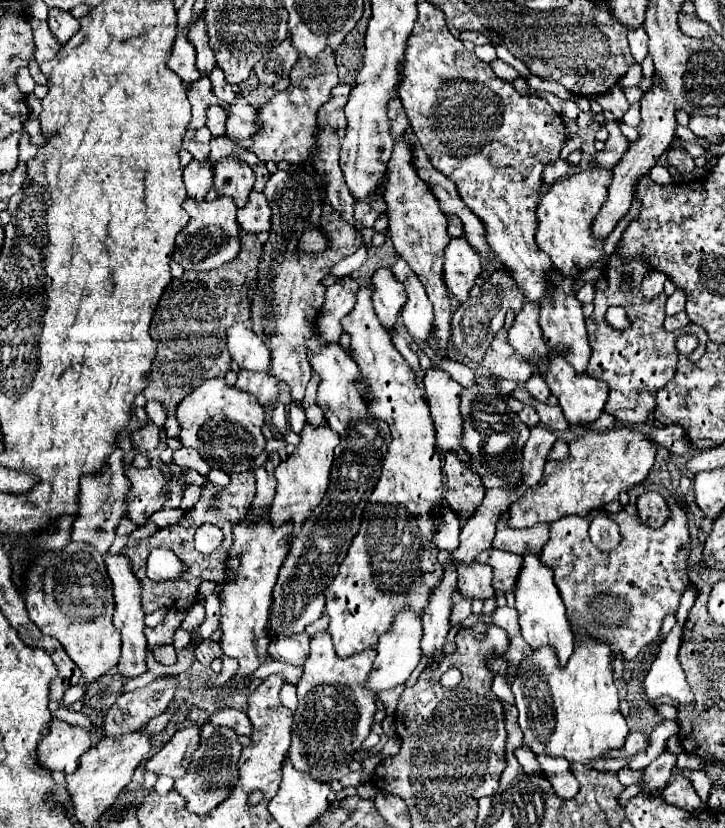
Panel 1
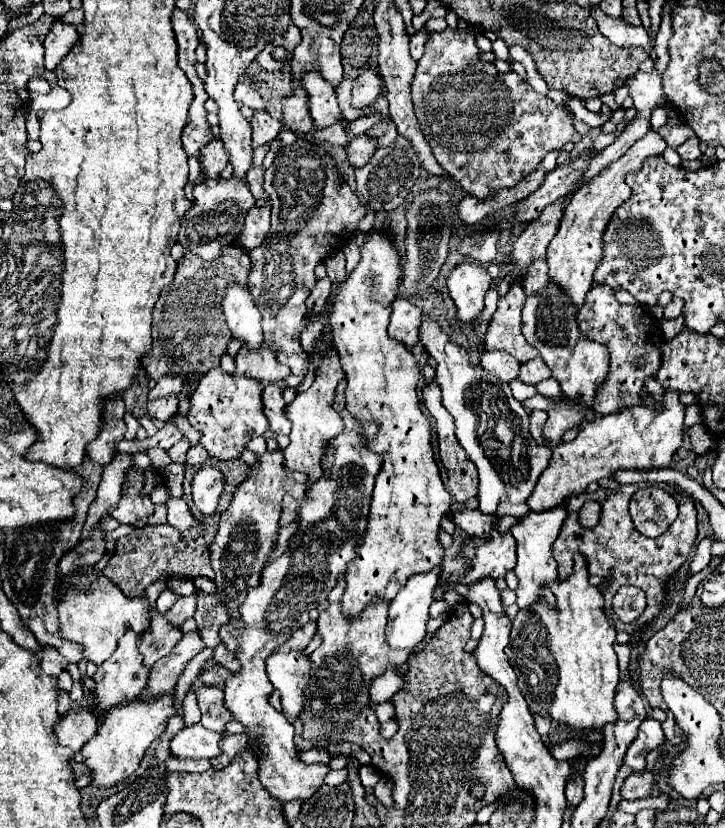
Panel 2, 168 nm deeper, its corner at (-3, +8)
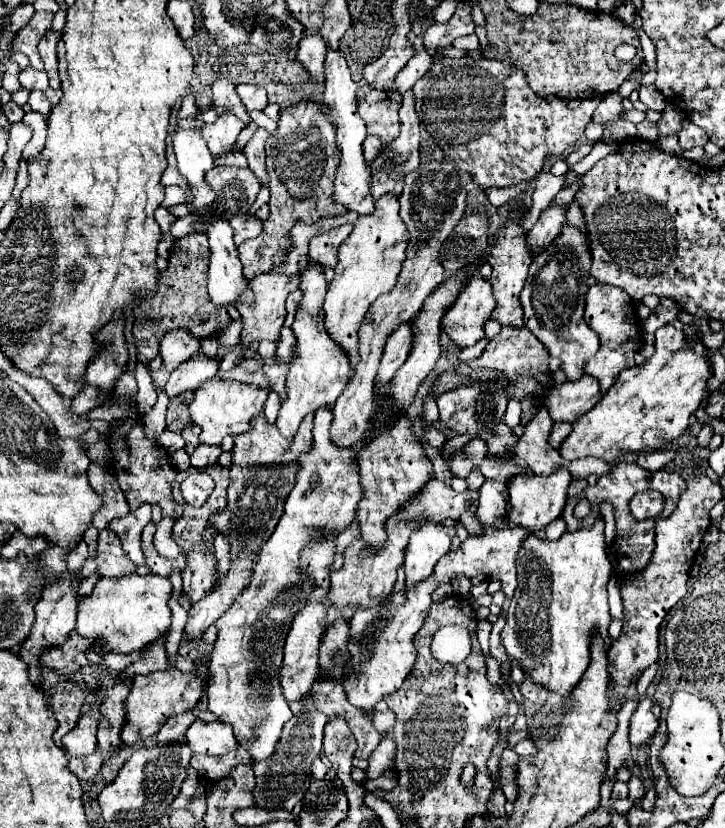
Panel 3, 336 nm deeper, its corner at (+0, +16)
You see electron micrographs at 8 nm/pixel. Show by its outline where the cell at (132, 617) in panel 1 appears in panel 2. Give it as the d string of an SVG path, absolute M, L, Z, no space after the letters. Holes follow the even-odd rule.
M128 630L120 638L118 650L112 654L112 658L108 662L104 662L102 666L98 666L98 670L94 674L94 682L96 682L96 712L106 714L116 704L138 698L142 694L142 690L146 688L146 684L148 684L148 668L142 662L142 654L140 654L136 642L138 642L136 632Z

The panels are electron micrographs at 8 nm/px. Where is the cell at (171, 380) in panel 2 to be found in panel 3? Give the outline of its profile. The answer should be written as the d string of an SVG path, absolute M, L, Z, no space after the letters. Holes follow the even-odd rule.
M171 330L161 338L159 354L167 372L173 372L179 364L189 360L199 350L199 340L183 330Z

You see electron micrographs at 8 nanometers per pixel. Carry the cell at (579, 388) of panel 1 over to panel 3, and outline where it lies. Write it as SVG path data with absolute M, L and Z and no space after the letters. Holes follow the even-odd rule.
M563 228L557 240L553 240L553 244L549 244L549 248L537 260L533 260L525 288L521 292L525 326L535 334L537 340L541 340L541 344L545 344L549 356L563 362L561 370L565 372L567 380L579 380L585 374L585 362L601 346L599 336L583 320L585 292L589 290L589 266L591 252L587 238L581 236L577 228Z

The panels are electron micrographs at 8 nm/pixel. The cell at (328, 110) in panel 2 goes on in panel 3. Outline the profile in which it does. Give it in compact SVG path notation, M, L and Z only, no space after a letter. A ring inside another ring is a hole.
M305 36L299 42L299 50L297 50L297 60L303 64L307 74L319 86L323 86L325 82L325 76L323 76L325 52L327 52L327 44L325 40L321 40L321 36Z

